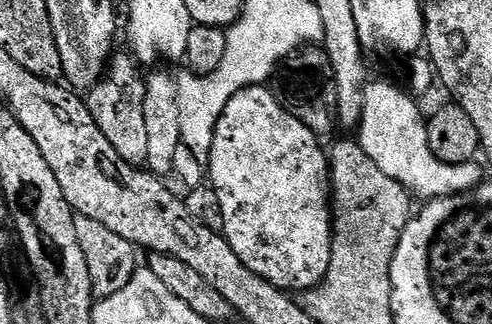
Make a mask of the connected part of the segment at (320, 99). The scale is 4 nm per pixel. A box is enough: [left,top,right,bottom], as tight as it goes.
[270,45,338,141]

